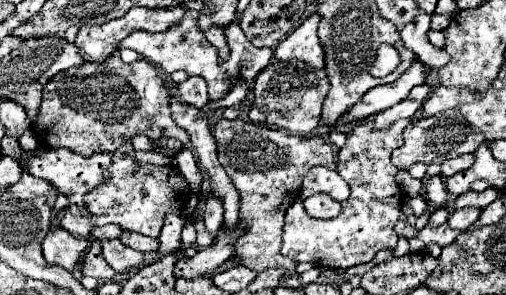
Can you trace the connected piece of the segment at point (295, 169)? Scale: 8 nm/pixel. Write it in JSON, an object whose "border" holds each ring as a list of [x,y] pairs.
{"border":[[[241,118],[225,120],[215,124],[215,142],[219,162],[235,182],[241,194],[239,220],[245,226],[245,232],[235,242],[235,256],[243,266],[265,272],[269,268],[287,270],[287,274],[295,272],[295,262],[281,256],[281,228],[283,216],[287,208],[295,202],[297,192],[301,190],[301,182],[305,174],[313,166],[335,168],[337,160],[329,142],[319,136],[301,138],[281,130],[271,130],[265,126],[255,126],[253,122],[245,122]]]}

